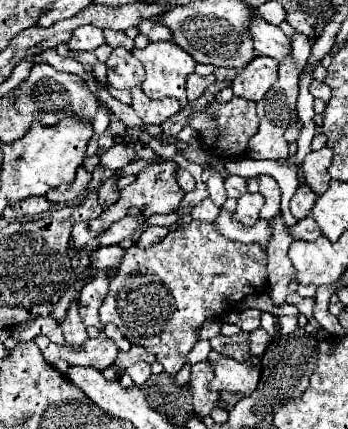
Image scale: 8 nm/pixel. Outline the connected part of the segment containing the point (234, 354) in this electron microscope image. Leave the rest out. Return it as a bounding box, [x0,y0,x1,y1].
[210,331,252,361]

